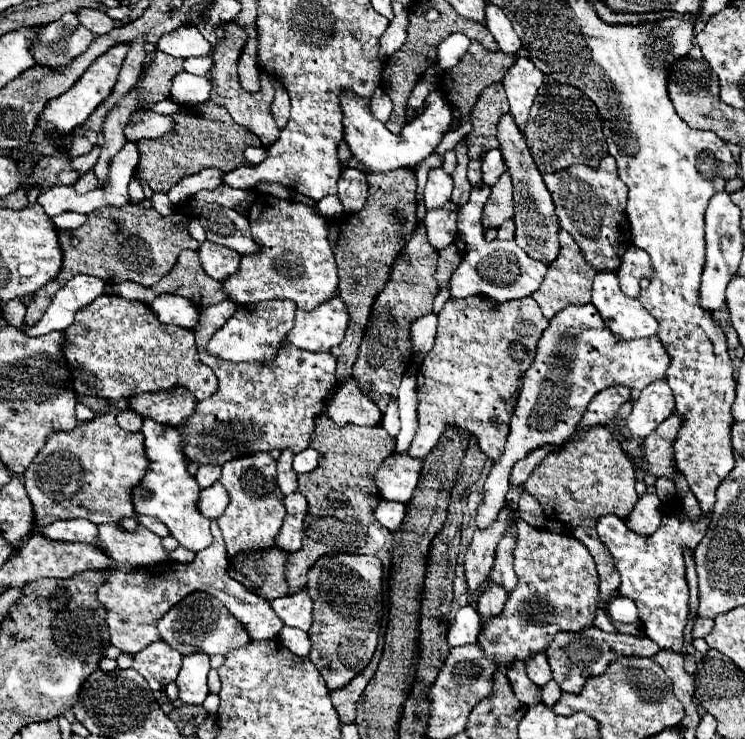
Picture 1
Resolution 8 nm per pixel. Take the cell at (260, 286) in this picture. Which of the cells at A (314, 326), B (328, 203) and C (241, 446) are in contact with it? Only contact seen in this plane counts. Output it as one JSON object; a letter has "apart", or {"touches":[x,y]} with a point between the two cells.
{"A":{"touches":[317,304]},"B":{"touches":[321,214]},"C":{"touches":[232,300]}}

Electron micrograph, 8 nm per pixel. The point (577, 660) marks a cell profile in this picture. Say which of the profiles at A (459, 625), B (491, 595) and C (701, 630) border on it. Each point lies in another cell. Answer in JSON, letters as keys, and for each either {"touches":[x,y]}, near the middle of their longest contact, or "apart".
{"A":"apart","B":"apart","C":"apart"}

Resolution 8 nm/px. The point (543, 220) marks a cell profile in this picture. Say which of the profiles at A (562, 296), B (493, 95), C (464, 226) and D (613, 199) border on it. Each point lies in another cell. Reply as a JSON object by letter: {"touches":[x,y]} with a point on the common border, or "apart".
{"A":{"touches":[559,246]},"B":{"touches":[497,129]},"C":{"touches":[528,254]},"D":{"touches":[552,200]}}

